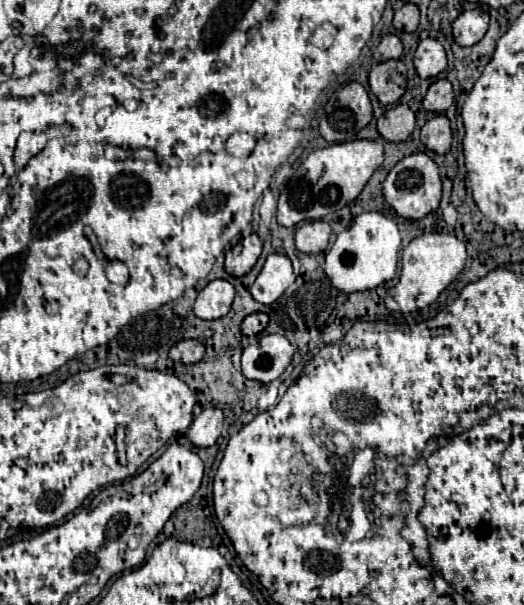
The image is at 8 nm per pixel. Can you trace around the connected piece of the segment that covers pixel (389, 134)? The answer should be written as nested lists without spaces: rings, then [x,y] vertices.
[[[395,105],[377,121],[377,131],[387,141],[407,141],[415,129],[415,113],[407,105]]]

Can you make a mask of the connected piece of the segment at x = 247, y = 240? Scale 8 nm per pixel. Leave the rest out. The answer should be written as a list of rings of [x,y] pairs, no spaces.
[[[251,233],[241,239],[241,243],[227,251],[225,255],[225,271],[231,277],[241,277],[247,273],[247,265],[255,265],[261,255],[261,239]]]

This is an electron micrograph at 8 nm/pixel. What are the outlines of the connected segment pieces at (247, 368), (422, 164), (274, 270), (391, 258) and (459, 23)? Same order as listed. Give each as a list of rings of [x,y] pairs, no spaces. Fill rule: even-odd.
[[[265,335],[257,343],[243,349],[243,375],[261,383],[277,379],[293,359],[293,345],[281,335]]]
[[[413,153],[401,159],[389,171],[383,183],[383,195],[385,195],[385,201],[397,211],[399,217],[417,221],[429,213],[435,213],[441,201],[441,177],[439,177],[439,169],[435,161],[425,153]]]
[[[271,253],[251,287],[251,295],[259,303],[273,303],[295,281],[295,273],[287,255]]]
[[[361,213],[351,221],[351,225],[345,231],[337,235],[333,247],[327,251],[325,273],[331,279],[333,287],[337,287],[343,293],[375,289],[397,275],[399,245],[401,235],[393,219],[381,213]]]
[[[471,9],[463,11],[455,21],[453,21],[453,37],[455,43],[461,47],[475,45],[487,31],[489,25],[489,13],[481,9]]]

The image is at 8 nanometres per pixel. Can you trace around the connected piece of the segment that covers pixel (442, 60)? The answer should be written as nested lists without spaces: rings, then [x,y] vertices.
[[[431,37],[421,39],[419,47],[415,51],[413,63],[415,63],[415,69],[421,79],[437,77],[447,67],[447,55],[445,55],[443,45]]]

